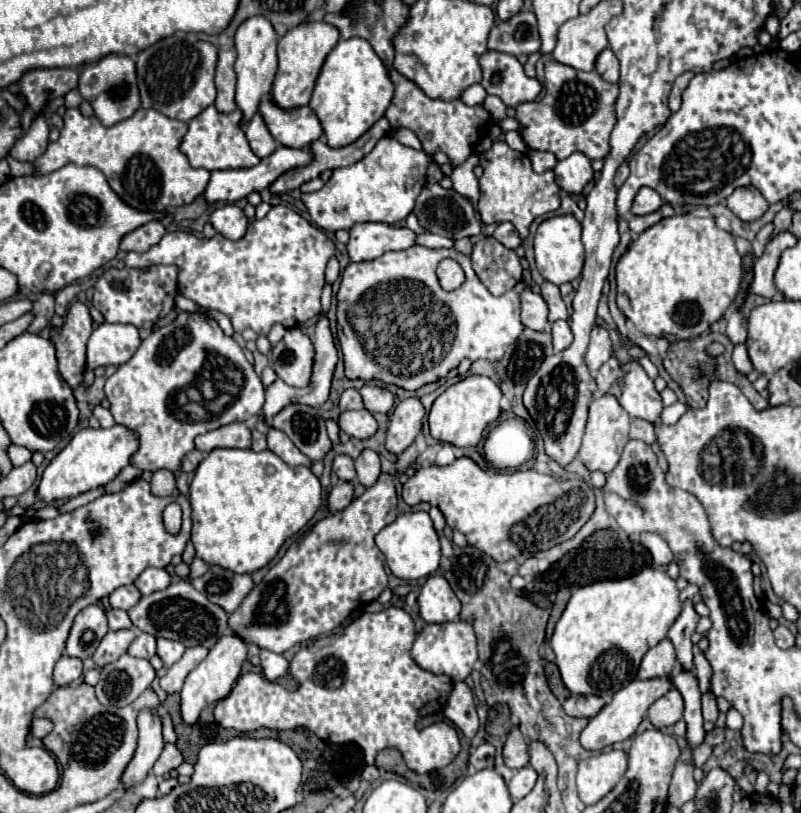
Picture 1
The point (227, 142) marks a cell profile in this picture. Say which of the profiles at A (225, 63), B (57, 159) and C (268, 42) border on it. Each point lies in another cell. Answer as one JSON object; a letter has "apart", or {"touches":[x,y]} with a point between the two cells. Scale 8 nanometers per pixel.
{"A":{"touches":[222,112]},"B":{"touches":[186,155]},"C":{"touches":[240,119]}}

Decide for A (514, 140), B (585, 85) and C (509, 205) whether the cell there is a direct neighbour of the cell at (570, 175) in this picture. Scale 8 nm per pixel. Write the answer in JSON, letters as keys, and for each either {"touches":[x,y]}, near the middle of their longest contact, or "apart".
{"A":"apart","B":{"touches":[575,152]},"C":{"touches":[556,181]}}

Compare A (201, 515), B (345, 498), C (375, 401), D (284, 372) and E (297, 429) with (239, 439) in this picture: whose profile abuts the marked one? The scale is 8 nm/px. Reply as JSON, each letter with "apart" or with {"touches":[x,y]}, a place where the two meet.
{"A":{"touches":[228,447]},"B":"apart","C":"apart","D":"apart","E":"apart"}

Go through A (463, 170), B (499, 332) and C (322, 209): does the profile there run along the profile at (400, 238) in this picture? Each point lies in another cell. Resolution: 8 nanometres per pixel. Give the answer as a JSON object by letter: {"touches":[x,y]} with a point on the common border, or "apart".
{"A":"apart","B":{"touches":[383,253]},"C":{"touches":[375,221]}}

